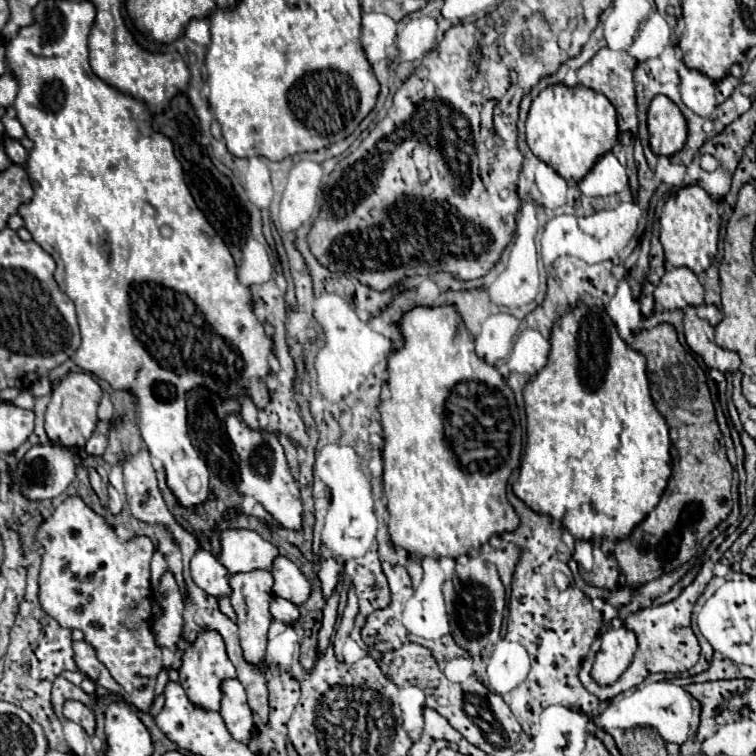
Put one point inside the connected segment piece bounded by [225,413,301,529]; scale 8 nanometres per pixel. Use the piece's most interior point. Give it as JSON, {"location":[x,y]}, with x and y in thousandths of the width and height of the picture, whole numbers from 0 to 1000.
{"location":[349,627]}

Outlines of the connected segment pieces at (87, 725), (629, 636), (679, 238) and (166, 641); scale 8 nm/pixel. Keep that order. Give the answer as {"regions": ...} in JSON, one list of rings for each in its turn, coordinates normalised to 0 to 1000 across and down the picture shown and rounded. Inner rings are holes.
{"regions":[[[[91,925],[91,927],[86,927],[86,933],[83,933],[83,946],[86,946],[89,951],[104,956],[118,972],[123,972],[123,967],[126,967],[126,948],[123,948],[123,940],[120,940],[115,933]]],[[[819,829],[795,840],[795,858],[787,866],[782,896],[792,906],[811,906],[832,882],[843,858],[843,843],[837,835]]],[[[903,247],[893,258],[888,258],[877,274],[872,295],[882,348],[888,348],[890,353],[909,353],[922,364],[940,351],[940,343],[948,335],[954,287],[948,282],[948,269],[927,247]]],[[[218,755],[202,782],[210,792],[210,813],[202,821],[202,837],[210,856],[231,856],[242,835],[242,787],[226,755]]]]}

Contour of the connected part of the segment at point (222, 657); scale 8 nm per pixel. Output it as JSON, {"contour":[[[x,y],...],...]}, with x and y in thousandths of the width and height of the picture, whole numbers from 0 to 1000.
{"contour":[[[266,832],[253,851],[250,848],[245,851],[245,861],[239,866],[239,882],[237,882],[237,903],[258,933],[287,940],[292,930],[292,901],[303,896],[311,896],[311,882],[303,874],[298,864],[298,851],[287,835]]]}

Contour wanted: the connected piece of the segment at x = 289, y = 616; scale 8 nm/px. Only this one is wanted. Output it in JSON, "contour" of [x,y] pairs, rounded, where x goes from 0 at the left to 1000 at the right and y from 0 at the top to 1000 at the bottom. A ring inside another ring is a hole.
{"contour":[[[358,790],[356,811],[358,811],[364,819],[369,819],[369,821],[377,821],[377,824],[382,824],[382,827],[388,827],[388,824],[396,819],[393,800],[388,800],[385,795],[380,795],[380,792],[372,792],[372,790]]]}

